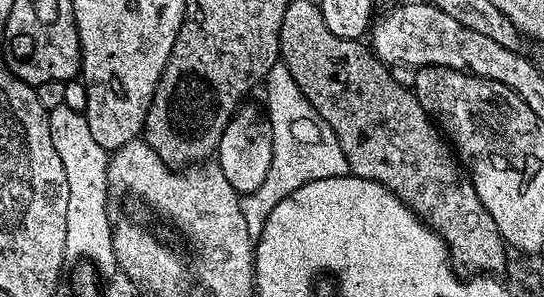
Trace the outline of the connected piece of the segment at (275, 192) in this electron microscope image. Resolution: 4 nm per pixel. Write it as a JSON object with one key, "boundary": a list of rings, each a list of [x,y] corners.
{"boundary":[[[281,64],[274,66],[264,80],[265,86],[264,114],[271,124],[272,134],[271,167],[260,188],[241,199],[244,224],[248,224],[248,232],[254,240],[260,236],[268,216],[272,216],[272,208],[276,208],[284,196],[292,196],[296,188],[304,188],[304,184],[312,184],[312,180],[344,178],[350,174],[348,160],[344,160],[344,152],[340,152],[340,140],[336,140],[336,132],[332,132],[320,112],[312,108],[296,80],[292,80],[292,72]]]}

